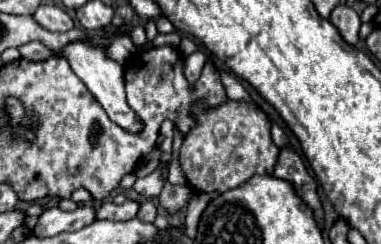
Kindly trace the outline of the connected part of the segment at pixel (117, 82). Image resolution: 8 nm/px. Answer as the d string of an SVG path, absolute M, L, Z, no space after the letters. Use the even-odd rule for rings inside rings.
M72 42L64 48L64 52L60 52L62 56L66 56L66 60L70 62L74 74L88 86L88 90L94 94L94 98L104 106L106 114L110 116L110 120L114 124L118 124L120 128L124 128L126 132L142 132L144 122L138 118L138 114L128 106L126 102L126 94L124 94L124 72L122 66L118 66L114 60L110 60L106 54L106 48L100 46L90 46L88 42Z

